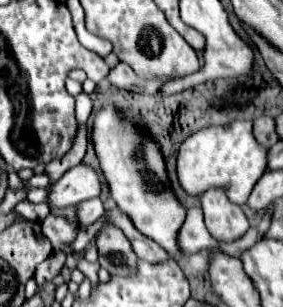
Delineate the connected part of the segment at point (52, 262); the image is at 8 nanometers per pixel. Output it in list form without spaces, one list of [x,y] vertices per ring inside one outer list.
[[[62,251],[52,253],[44,263],[40,263],[40,265],[38,265],[36,275],[34,275],[36,283],[44,285],[44,283],[53,280],[58,273],[60,273],[60,269],[64,267],[64,263],[66,263],[66,253],[62,253]]]

